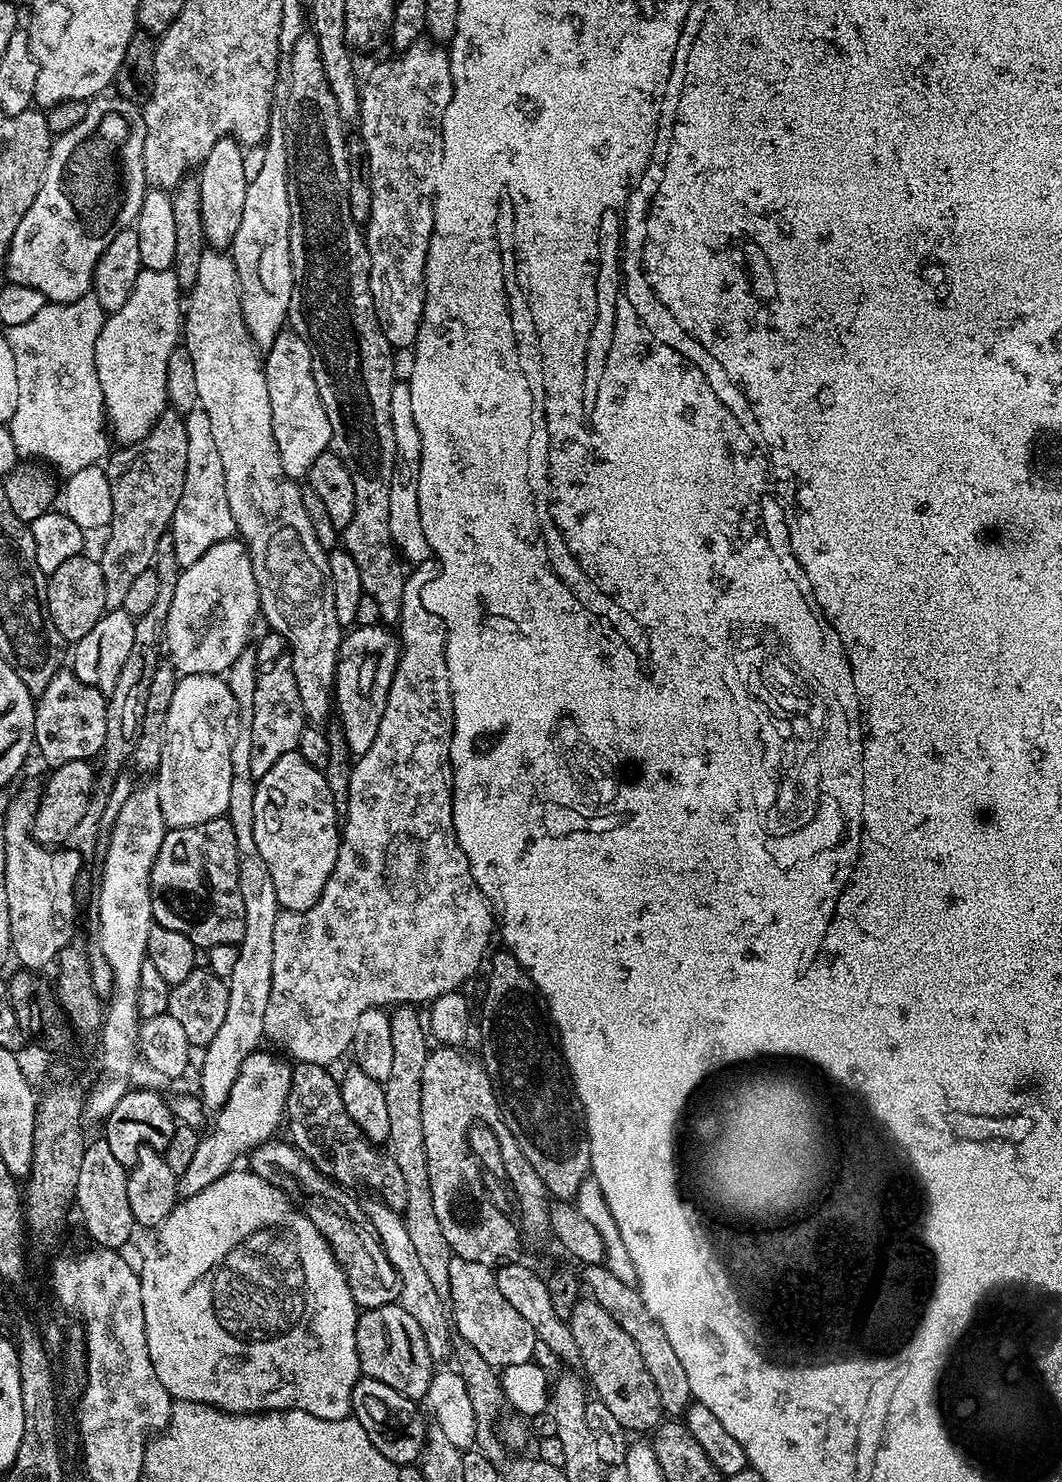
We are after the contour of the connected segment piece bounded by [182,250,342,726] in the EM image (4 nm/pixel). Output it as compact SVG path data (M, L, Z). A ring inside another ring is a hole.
M205 250L202 262L198 262L198 278L192 283L186 296L186 311L182 316L182 346L190 354L190 362L194 362L194 383L198 385L198 407L210 418L210 427L214 434L214 443L218 445L218 455L222 457L222 470L226 474L226 498L230 501L230 514L234 514L236 531L239 539L244 541L248 548L250 560L254 566L254 582L258 582L258 598L260 599L260 616L268 623L267 627L273 632L282 634L292 648L292 669L294 678L298 682L298 698L302 698L302 710L305 721L312 726L324 726L329 723L334 712L334 689L336 686L336 663L338 650L342 639L342 629L338 617L334 614L334 586L330 582L330 566L328 565L328 552L314 538L314 526L310 526L310 518L306 514L306 506L302 506L301 485L291 480L282 470L282 458L278 458L278 446L274 442L272 429L272 415L270 414L270 390L266 390L266 378L262 363L261 349L256 347L242 314L242 293L236 267L231 255L224 250Z

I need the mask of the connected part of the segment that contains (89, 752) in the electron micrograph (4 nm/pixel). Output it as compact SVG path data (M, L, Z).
M62 670L50 678L50 686L36 701L36 717L34 730L35 747L49 760L49 765L55 766L74 762L75 760L91 761L92 756L99 757L104 751L106 742L106 710L108 701L105 693L94 686L86 686L70 670Z

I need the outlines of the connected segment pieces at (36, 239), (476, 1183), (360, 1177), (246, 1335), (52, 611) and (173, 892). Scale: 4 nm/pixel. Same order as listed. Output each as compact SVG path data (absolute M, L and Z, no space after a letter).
M101 94L91 101L82 122L65 128L52 141L50 162L46 162L46 174L30 210L22 214L18 230L8 247L7 279L14 284L34 286L42 290L45 301L53 304L69 304L92 291L92 275L98 266L98 258L114 242L114 234L133 227L140 213L142 198L149 187L144 173L144 139L146 126L143 111L133 101L119 94Z
M456 1046L433 1047L426 1058L426 1067L422 1070L422 1142L426 1142L426 1166L430 1169L430 1194L434 1198L434 1214L438 1218L438 1223L442 1225L442 1235L446 1237L446 1242L450 1242L452 1255L461 1256L470 1262L478 1262L479 1264L485 1264L487 1268L495 1269L502 1264L515 1264L521 1259L520 1244L522 1245L522 1237L517 1225L514 1223L513 1217L511 1220L511 1218L488 1197L488 1188L484 1185L484 1179L486 1179L485 1173L481 1169L480 1161L472 1157L472 1151L468 1145L468 1129L477 1122L486 1122L491 1116L500 1115L500 1106L496 1089L492 1087L490 1078L486 1074L481 1074L481 1061L477 1059L475 1055L472 1055L473 1057L467 1056L466 1053L460 1051L464 1050Z
M300 1061L293 1065L291 1092L285 1111L290 1142L320 1173L342 1186L360 1182L374 1188L373 1193L384 1204L396 1211L403 1211L406 1182L399 1173L397 1163L358 1130L357 1123L350 1118L343 1105L339 1083L330 1076L325 1065Z
M233 1170L218 1178L218 1182L210 1182L202 1194L183 1197L155 1236L156 1249L145 1255L144 1265L138 1269L142 1286L142 1314L146 1318L146 1346L150 1350L150 1362L154 1362L154 1374L158 1374L158 1382L166 1386L173 1401L206 1404L224 1414L302 1409L316 1418L349 1419L352 1391L362 1375L356 1345L358 1309L350 1294L346 1274L342 1274L340 1263L334 1258L326 1238L322 1238L318 1226L314 1226L314 1222L298 1210L281 1188L270 1186L270 1182L258 1178L251 1170Z
M81 554L62 562L52 576L47 577L46 602L48 613L65 642L75 642L86 638L94 630L94 622L102 618L106 611L106 581L102 578L99 559Z
M219 816L198 826L168 828L162 850L150 870L150 898L153 921L166 930L185 935L197 948L239 945L242 934L246 934L246 906L242 906L242 890L238 886L238 842L234 838L232 823Z

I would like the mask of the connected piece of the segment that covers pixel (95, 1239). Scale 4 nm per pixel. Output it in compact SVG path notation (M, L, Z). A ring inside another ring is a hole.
M103 1138L89 1143L79 1168L79 1179L75 1207L80 1207L80 1216L84 1219L84 1228L92 1239L93 1245L101 1248L123 1249L133 1239L132 1228L137 1227L134 1214L130 1214L130 1202L126 1198L128 1169L114 1158L110 1146Z

